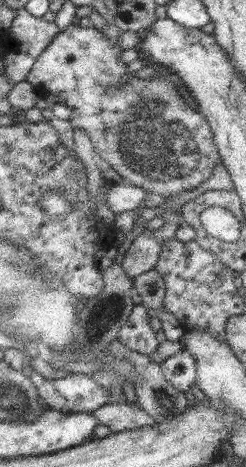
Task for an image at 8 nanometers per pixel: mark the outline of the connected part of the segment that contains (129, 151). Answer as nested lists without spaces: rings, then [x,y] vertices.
[[[70,24],[43,49],[24,81],[32,87],[43,87],[71,109],[68,118],[70,126],[85,131],[96,159],[101,165],[110,166],[124,183],[164,199],[197,188],[210,177],[213,167],[220,161],[212,142],[211,128],[196,109],[183,102],[174,84],[164,80],[129,78],[129,71],[125,71],[126,64],[120,61],[121,52],[117,41],[112,45],[93,27]]]

